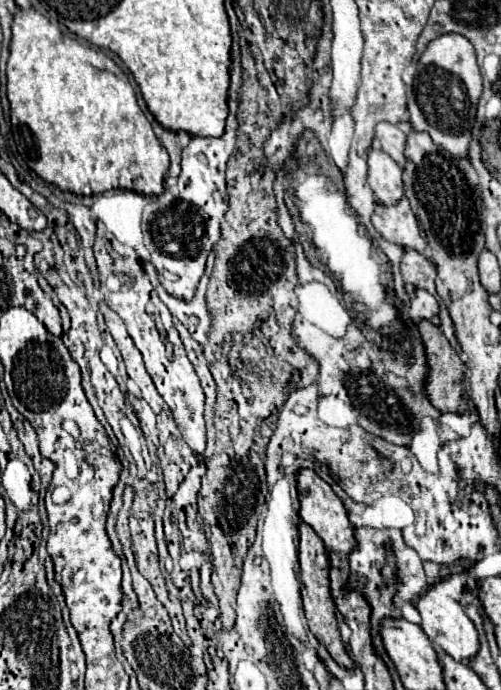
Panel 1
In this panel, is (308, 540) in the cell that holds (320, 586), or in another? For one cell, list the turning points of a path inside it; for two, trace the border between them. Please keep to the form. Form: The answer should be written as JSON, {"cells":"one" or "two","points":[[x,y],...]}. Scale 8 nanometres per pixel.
{"cells":"one","points":[[307,565]]}

